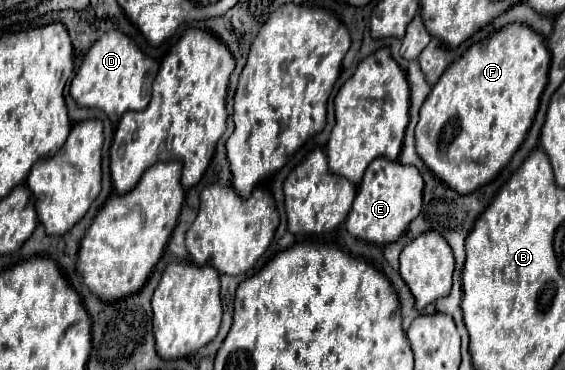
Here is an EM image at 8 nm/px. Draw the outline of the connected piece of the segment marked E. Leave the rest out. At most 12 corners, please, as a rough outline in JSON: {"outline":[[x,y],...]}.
{"outline":[[376,158],[366,168],[348,232],[396,242],[420,214],[422,176]]}

